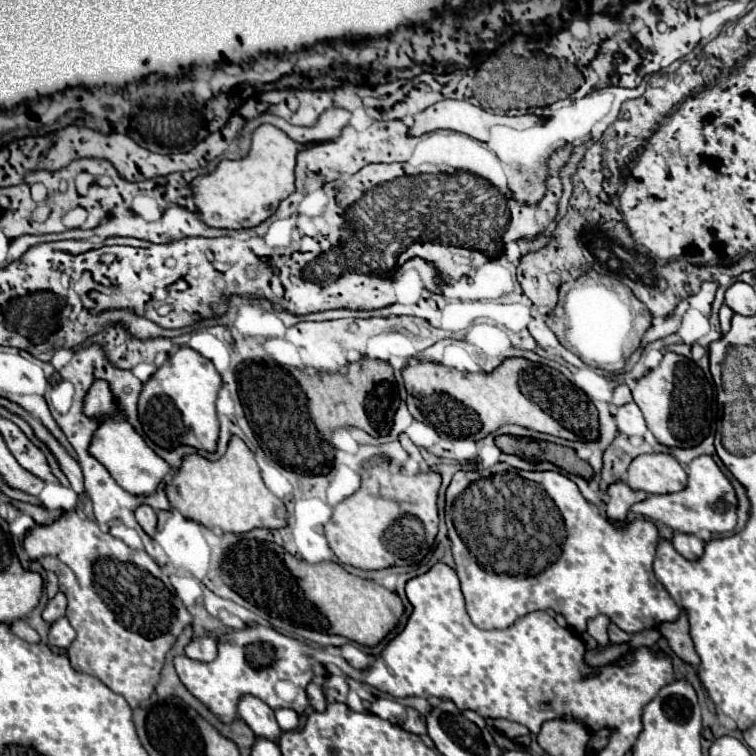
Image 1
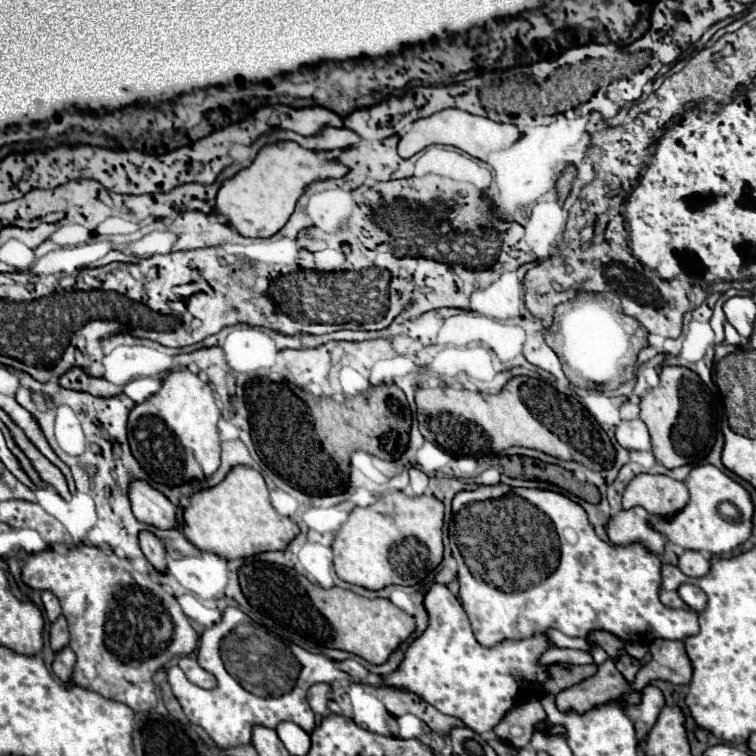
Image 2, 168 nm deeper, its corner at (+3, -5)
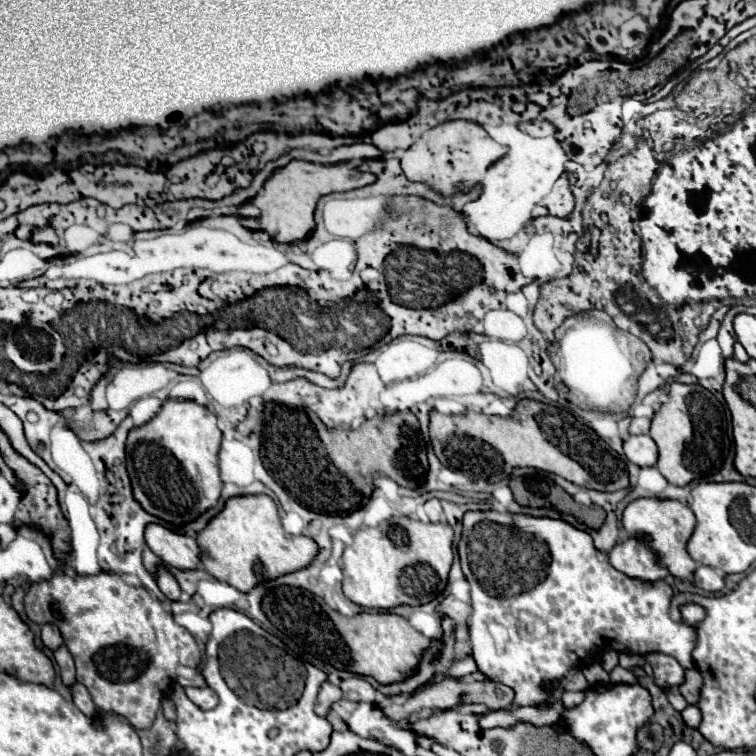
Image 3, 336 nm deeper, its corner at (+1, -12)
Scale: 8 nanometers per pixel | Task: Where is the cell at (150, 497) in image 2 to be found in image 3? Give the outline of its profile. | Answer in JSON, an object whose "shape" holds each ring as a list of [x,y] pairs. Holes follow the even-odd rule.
{"shape":[[[153,522],[145,528],[145,542],[167,566],[175,566],[181,570],[201,566],[199,546],[191,536],[177,534],[171,528]]]}

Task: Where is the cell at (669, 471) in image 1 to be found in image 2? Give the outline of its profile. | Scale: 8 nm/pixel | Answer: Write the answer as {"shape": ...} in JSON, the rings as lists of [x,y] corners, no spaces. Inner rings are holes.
{"shape":[[[637,475],[623,493],[623,509],[643,507],[649,515],[671,519],[689,501],[685,483],[667,475]]]}

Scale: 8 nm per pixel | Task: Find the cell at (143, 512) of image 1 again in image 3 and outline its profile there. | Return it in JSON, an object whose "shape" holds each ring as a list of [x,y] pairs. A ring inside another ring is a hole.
{"shape":[[[159,564],[157,566],[157,586],[161,588],[161,592],[171,598],[171,600],[179,600],[179,594],[181,594],[181,588],[175,580],[175,576],[167,570],[167,566]]]}

